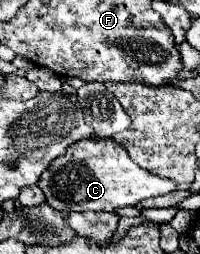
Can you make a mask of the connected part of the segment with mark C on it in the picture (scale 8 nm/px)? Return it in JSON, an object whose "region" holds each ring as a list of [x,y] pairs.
{"region":[[[82,139],[72,143],[68,151],[52,161],[52,167],[40,177],[38,187],[46,195],[46,203],[56,211],[116,211],[126,205],[136,205],[142,199],[166,195],[176,191],[176,183],[166,177],[158,177],[142,167],[138,167],[126,153],[126,149],[116,139]]]}

